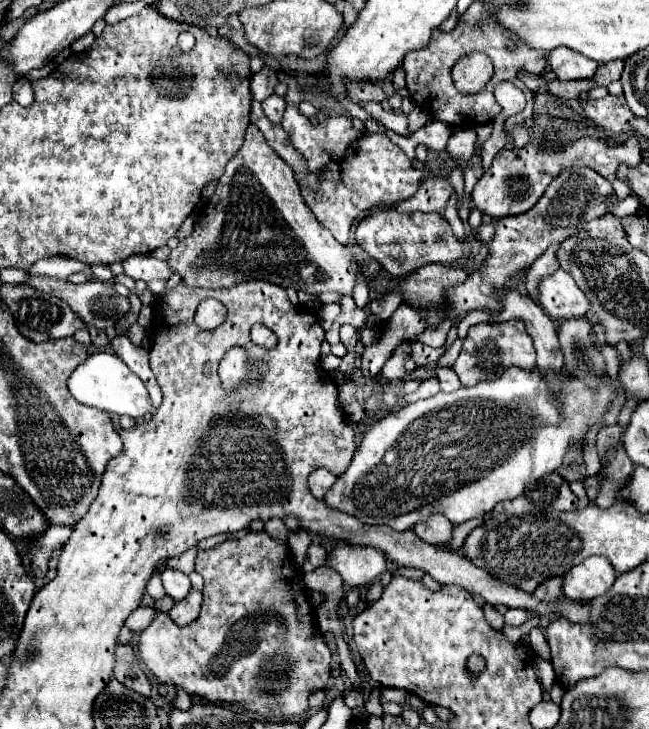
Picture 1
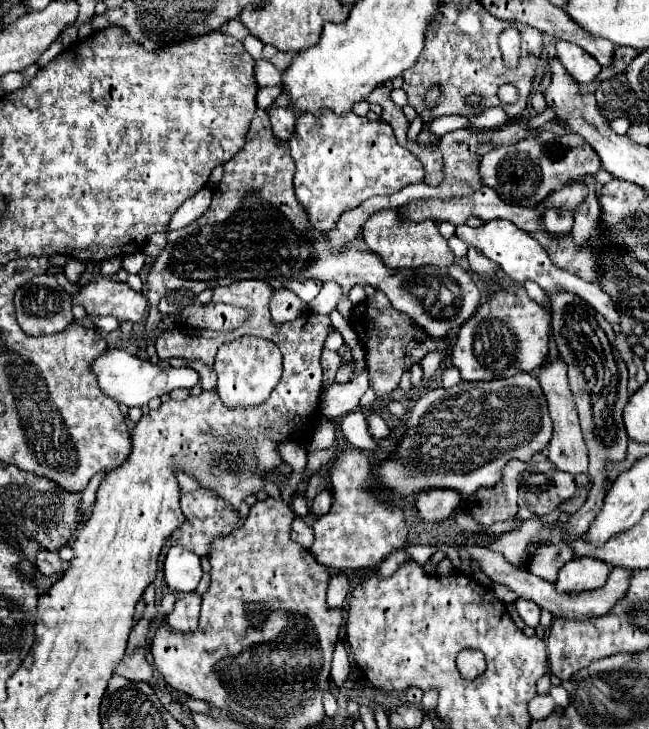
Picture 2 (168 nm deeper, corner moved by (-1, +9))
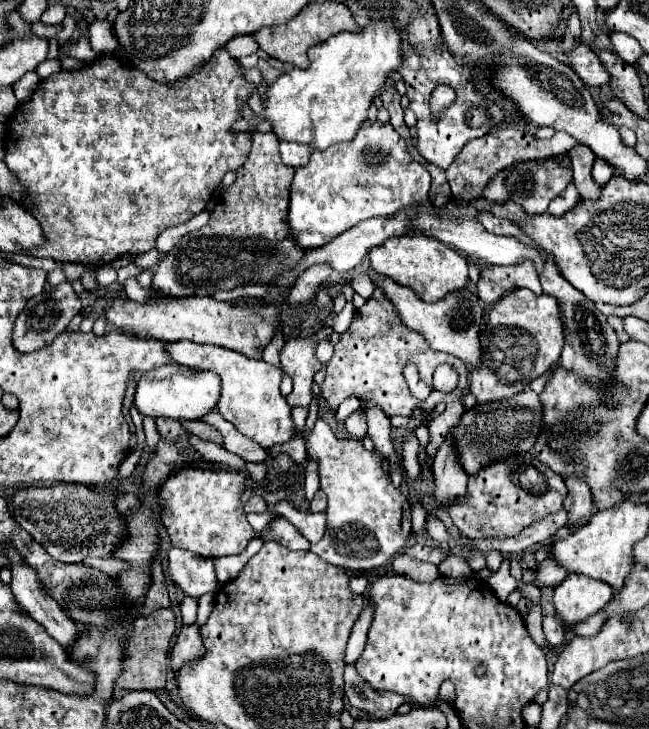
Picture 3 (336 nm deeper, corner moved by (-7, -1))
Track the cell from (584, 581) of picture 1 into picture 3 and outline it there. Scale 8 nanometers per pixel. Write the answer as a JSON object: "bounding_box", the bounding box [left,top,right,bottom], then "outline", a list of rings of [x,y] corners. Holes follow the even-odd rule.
{"bounding_box":[553,574,613,624],"outline":[[[569,574],[553,594],[553,606],[561,622],[577,624],[597,614],[613,598],[613,588],[595,578]]]}

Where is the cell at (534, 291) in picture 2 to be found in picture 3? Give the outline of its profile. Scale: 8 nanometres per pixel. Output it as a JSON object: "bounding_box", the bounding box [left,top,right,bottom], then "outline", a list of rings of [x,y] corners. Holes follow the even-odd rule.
{"bounding_box":[477,260,543,304],"outline":[[[523,260],[513,266],[493,266],[483,270],[477,282],[477,296],[483,302],[493,304],[501,300],[507,294],[507,290],[513,288],[529,288],[537,296],[543,294],[535,262]]]}

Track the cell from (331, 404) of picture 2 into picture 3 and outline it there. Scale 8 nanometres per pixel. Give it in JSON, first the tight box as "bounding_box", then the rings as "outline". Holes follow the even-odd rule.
{"bounding_box":[345,410,367,438],"outline":[[[357,410],[345,420],[345,428],[353,438],[363,438],[367,434],[367,422],[365,422],[365,412]]]}

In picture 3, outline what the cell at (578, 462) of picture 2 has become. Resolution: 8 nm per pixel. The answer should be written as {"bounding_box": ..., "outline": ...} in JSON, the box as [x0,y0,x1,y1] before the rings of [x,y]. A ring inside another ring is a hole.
{"bounding_box":[563,478,593,528],"outline":[[[565,478],[567,484],[567,498],[563,502],[563,510],[567,510],[569,514],[569,522],[567,526],[575,528],[581,524],[587,524],[589,518],[593,516],[593,502],[591,502],[591,490],[587,488],[587,484],[579,478]]]}

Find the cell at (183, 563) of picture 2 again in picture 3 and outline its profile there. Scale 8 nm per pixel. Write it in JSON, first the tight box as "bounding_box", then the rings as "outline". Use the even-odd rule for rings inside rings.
{"bounding_box":[169,548,217,598],"outline":[[[171,548],[169,550],[169,572],[173,582],[193,598],[203,594],[217,592],[217,576],[211,558],[203,558],[199,554]]]}

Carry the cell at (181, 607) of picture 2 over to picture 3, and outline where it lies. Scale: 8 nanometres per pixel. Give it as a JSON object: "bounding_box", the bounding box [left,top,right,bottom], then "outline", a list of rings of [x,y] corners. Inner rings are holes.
{"bounding_box":[171,624,205,674],"outline":[[[197,624],[183,626],[179,632],[179,638],[171,650],[173,672],[177,674],[185,664],[201,660],[203,654],[205,654],[205,648],[203,648],[203,642],[199,636],[199,626]]]}

